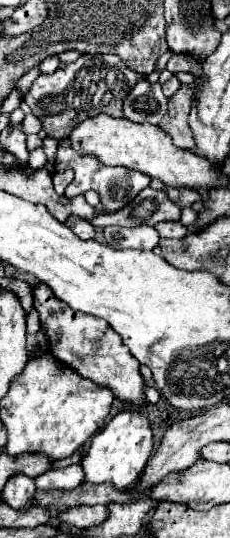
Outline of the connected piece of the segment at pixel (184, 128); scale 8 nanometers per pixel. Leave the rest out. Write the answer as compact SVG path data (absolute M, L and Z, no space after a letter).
M175 93L175 97L169 97L167 115L163 117L163 121L159 121L159 127L165 129L165 133L171 137L175 147L193 151L195 139L187 125L187 115L189 115L189 95Z

